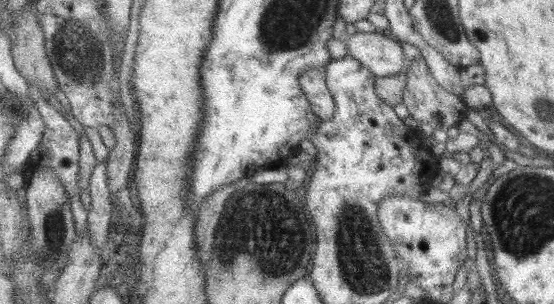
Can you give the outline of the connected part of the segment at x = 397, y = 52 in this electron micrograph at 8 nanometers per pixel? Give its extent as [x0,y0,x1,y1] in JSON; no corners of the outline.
[341,32,408,77]

